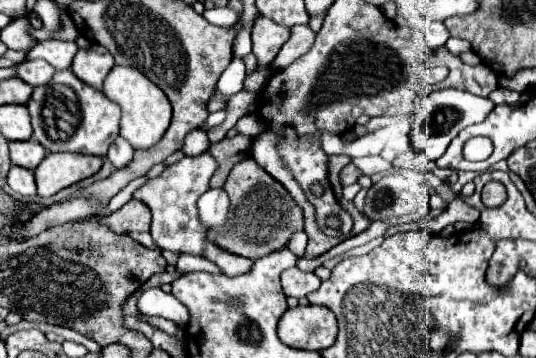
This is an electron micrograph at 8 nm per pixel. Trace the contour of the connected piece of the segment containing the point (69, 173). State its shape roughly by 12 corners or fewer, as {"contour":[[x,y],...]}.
{"contour":[[46,154],[34,170],[38,196],[94,176],[102,158]]}

